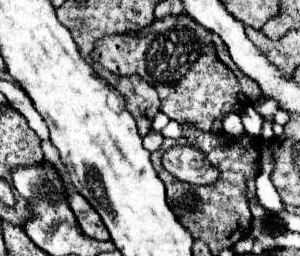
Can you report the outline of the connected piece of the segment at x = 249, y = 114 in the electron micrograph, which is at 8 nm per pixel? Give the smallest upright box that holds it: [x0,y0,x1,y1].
[241,106,263,138]

